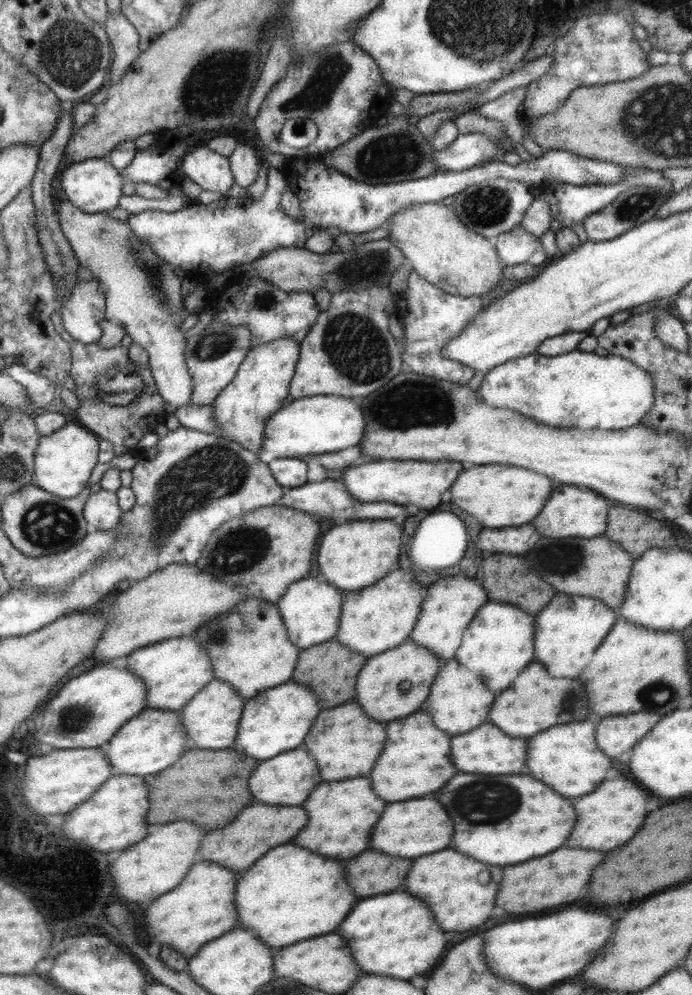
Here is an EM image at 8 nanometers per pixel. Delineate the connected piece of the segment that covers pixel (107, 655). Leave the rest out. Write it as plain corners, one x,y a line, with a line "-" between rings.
180,563
162,567
141,581
134,582
117,596
110,605
110,621
94,647
93,656
102,664
108,664
114,658
128,656
138,648
166,638
188,636
196,632
200,624
219,618
220,614
232,610
238,601
250,597
246,594
246,588
242,592
242,588
224,584
208,572
202,572
198,566

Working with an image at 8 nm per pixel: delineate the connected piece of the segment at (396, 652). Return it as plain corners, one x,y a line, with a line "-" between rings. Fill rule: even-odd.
409,638
395,649
385,650
368,658
358,673
354,700
370,718
378,722
390,722
410,716
414,711
424,708
432,683
442,664
443,660
432,650
416,644

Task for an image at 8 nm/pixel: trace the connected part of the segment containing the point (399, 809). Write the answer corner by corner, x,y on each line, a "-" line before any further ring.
416,798
408,802
392,802
386,806
382,818
372,830
370,846
390,856
418,858
450,846
452,834
454,834
452,820
448,812
442,808
442,804
435,798

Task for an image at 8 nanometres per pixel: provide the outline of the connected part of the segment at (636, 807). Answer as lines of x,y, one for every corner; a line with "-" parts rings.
612,775
604,779
590,794
574,800
578,818
566,842
570,848
610,852
627,843
638,832
638,829
642,828
642,823
646,819
646,804
648,804
650,792
646,792
644,786
636,784
634,780
626,776
618,776
616,780
610,780
610,778

